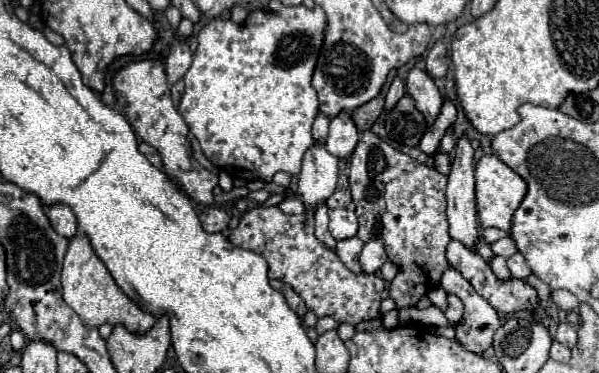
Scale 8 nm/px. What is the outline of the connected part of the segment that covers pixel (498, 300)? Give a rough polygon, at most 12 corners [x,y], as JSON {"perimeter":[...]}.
{"perimeter":[[449,241],[447,261],[499,313],[529,311],[537,291],[499,281],[481,255]]}

